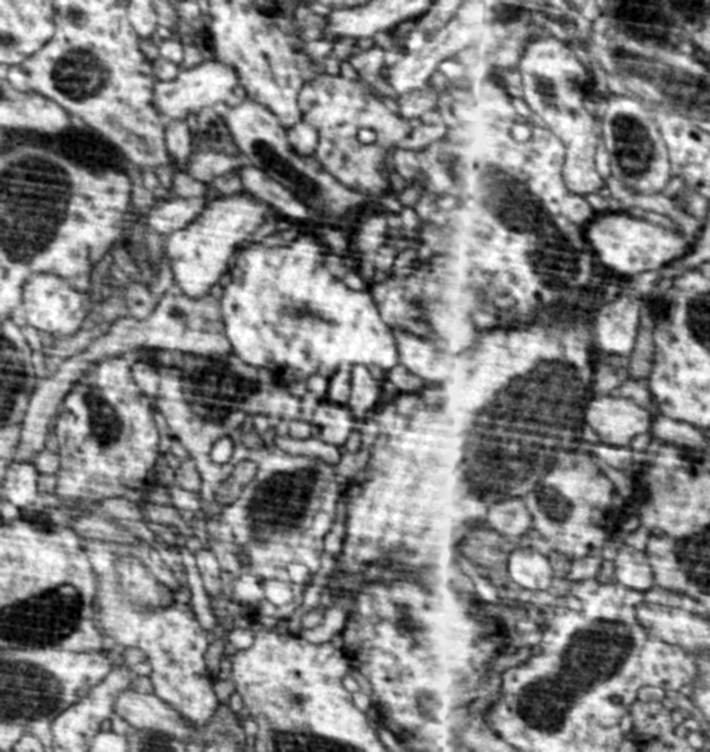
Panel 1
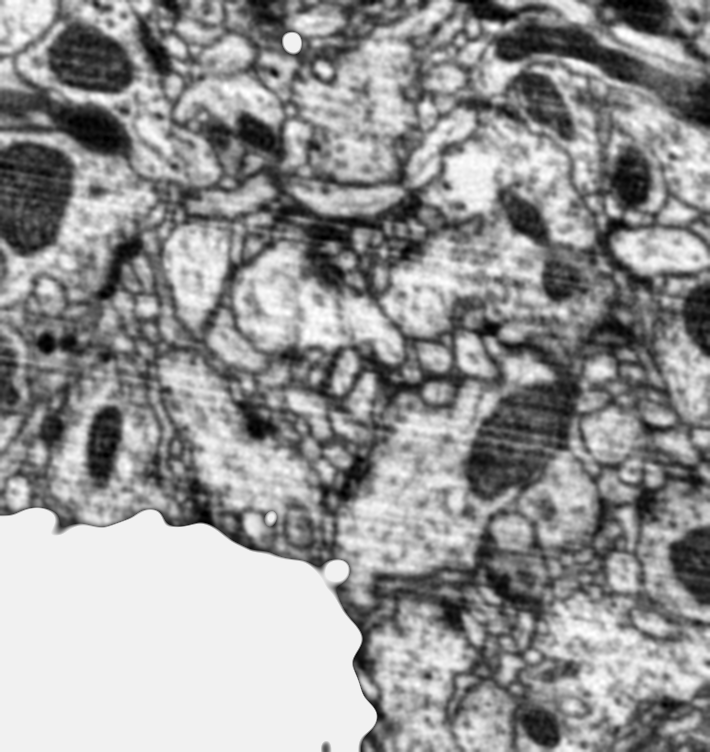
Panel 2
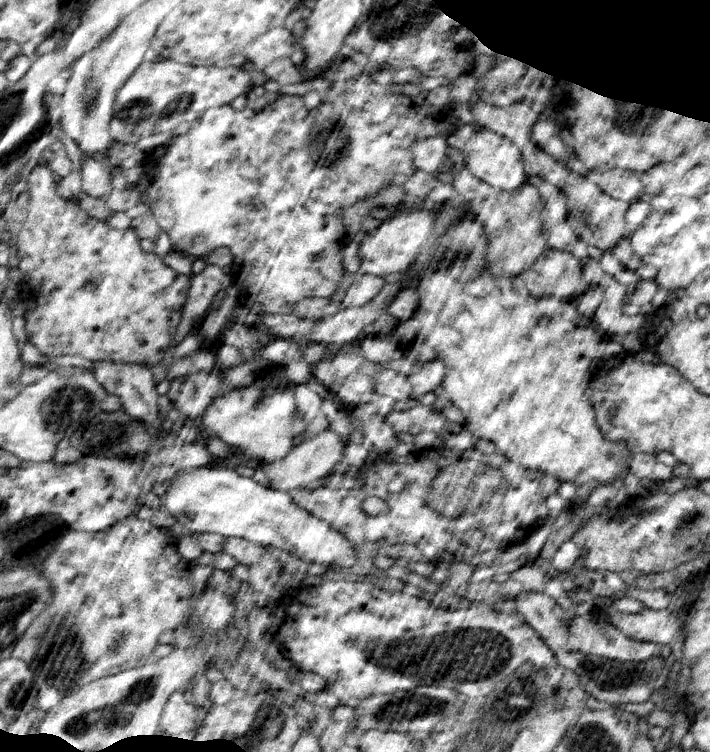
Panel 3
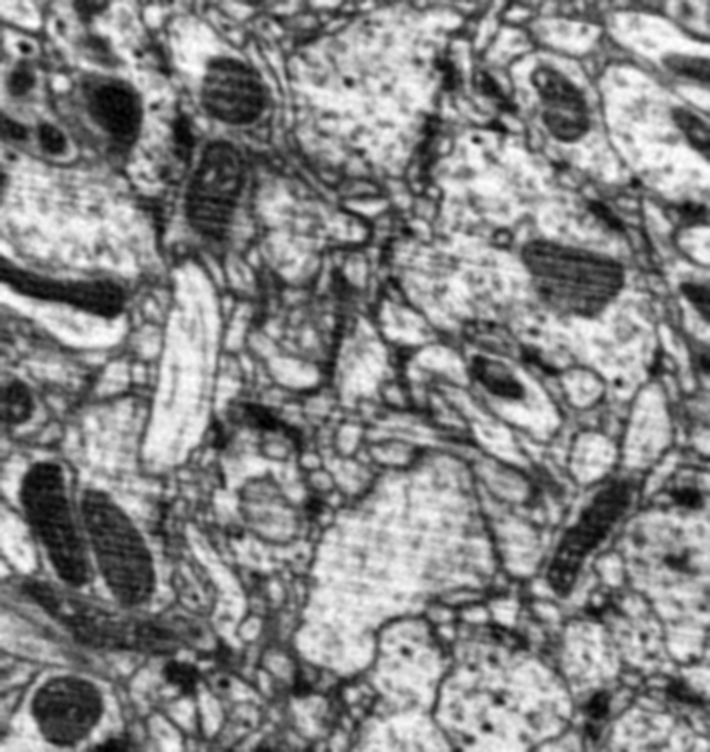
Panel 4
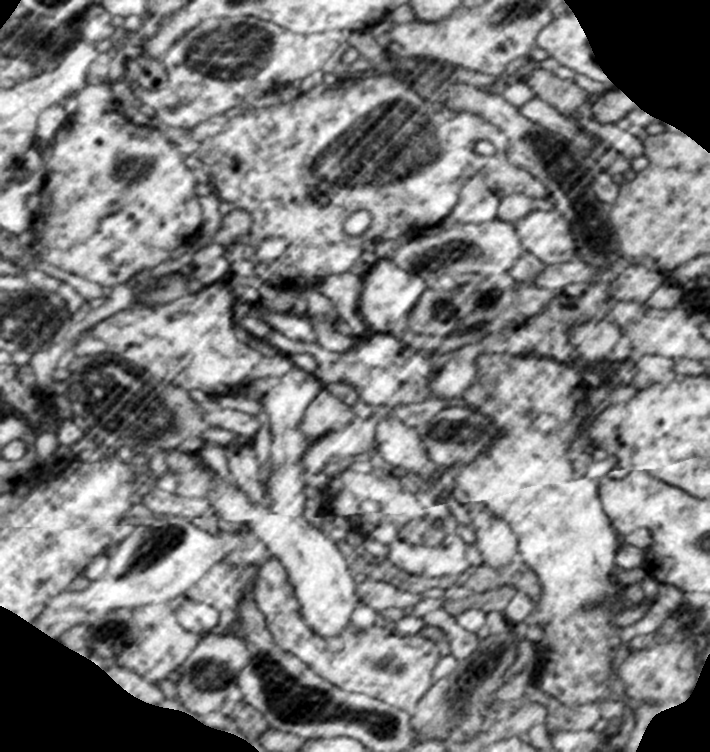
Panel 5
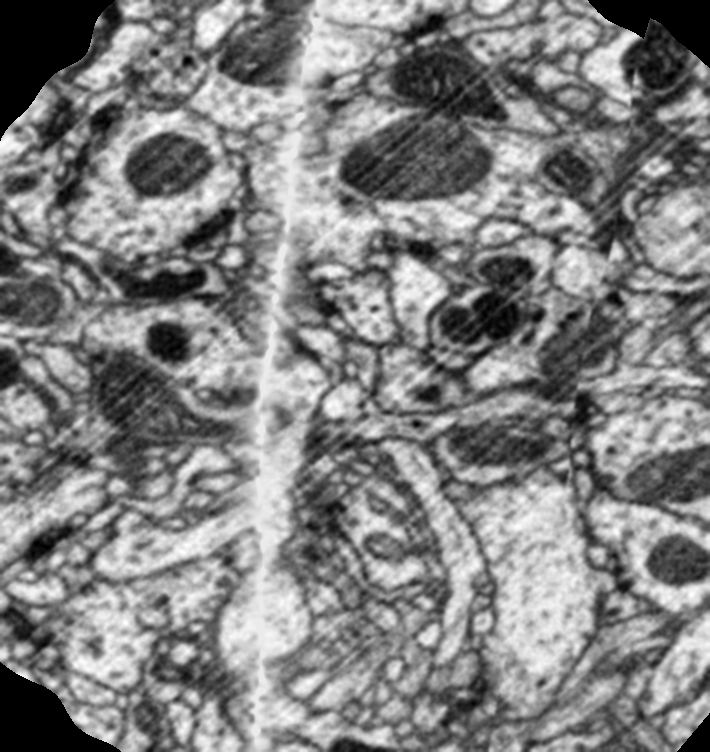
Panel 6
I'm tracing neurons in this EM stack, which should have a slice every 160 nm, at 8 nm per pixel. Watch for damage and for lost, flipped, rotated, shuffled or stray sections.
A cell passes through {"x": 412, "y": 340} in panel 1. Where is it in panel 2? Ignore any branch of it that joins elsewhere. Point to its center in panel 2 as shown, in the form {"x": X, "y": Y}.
{"x": 433, "y": 357}

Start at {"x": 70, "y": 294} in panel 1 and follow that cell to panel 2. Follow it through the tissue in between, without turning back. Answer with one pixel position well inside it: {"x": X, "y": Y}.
{"x": 50, "y": 293}

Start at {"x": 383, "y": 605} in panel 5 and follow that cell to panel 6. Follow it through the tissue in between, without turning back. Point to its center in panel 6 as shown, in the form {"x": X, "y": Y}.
{"x": 324, "y": 598}

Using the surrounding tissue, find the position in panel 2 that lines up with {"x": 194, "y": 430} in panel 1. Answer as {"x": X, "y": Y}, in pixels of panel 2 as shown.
{"x": 195, "y": 422}

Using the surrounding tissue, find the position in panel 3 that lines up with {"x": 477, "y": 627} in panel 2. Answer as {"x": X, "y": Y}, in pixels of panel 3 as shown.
{"x": 631, "y": 335}

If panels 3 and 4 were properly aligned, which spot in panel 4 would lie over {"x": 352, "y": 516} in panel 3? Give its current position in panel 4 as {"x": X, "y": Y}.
{"x": 220, "y": 415}

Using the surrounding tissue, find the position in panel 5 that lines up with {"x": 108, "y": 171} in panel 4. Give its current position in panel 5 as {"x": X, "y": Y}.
{"x": 36, "y": 468}

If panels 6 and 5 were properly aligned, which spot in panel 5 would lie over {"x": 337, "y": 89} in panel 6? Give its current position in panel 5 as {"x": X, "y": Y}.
{"x": 296, "y": 91}

